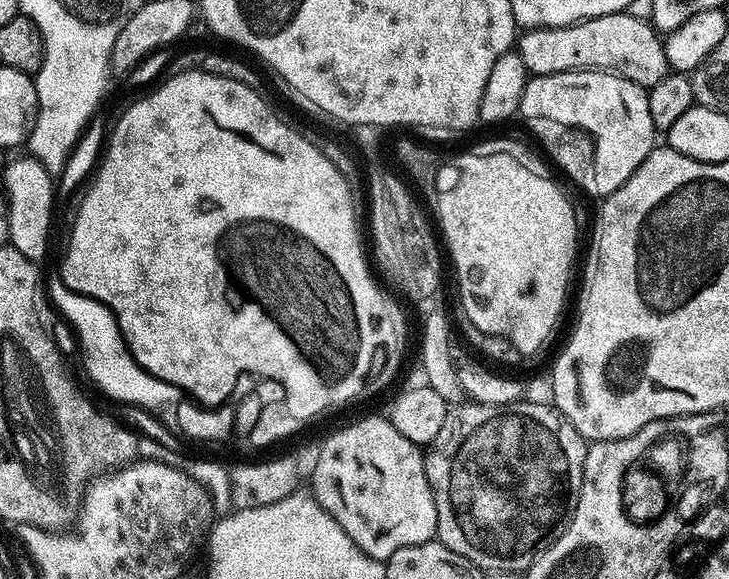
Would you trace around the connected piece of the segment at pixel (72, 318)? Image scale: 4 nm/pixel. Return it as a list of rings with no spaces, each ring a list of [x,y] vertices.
[[[52,274],[49,280],[47,277],[46,293],[55,311],[71,325],[78,341],[79,355],[84,355],[84,368],[88,371],[89,378],[110,399],[118,400],[121,405],[140,407],[166,427],[178,429],[178,406],[186,399],[185,393],[181,392],[178,386],[150,374],[132,357],[112,311],[102,302],[67,288],[63,278],[58,274]]]

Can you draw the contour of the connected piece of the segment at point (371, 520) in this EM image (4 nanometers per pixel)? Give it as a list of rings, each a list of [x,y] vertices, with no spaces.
[[[383,415],[356,418],[356,428],[350,428],[347,432],[341,432],[338,436],[328,441],[328,446],[324,449],[324,454],[320,458],[319,467],[316,468],[316,492],[317,496],[320,496],[320,500],[323,501],[324,507],[328,508],[326,514],[330,514],[330,518],[334,518],[334,522],[338,522],[338,526],[342,526],[342,530],[346,530],[348,537],[364,553],[375,560],[387,562],[390,554],[394,554],[394,550],[398,550],[402,546],[418,546],[436,536],[436,507],[434,506],[434,498],[426,478],[424,457],[409,447],[409,443],[406,442],[402,434],[398,434],[398,430],[394,430],[394,426]]]

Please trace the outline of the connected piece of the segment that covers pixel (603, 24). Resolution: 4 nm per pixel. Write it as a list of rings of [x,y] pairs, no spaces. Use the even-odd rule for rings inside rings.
[[[627,10],[595,16],[592,20],[581,20],[579,24],[570,24],[566,28],[529,28],[519,37],[518,51],[532,76],[549,76],[555,72],[607,70],[633,80],[647,90],[662,82],[662,78],[670,71],[661,33],[649,21],[634,18]]]

